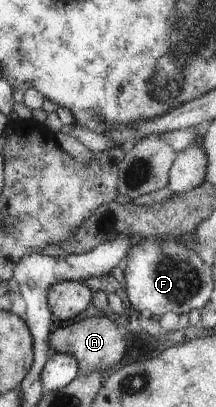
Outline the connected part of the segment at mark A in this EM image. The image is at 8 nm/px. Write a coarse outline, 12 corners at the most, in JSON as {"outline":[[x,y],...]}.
{"outline":[[111,314],[51,332],[49,346],[84,373],[122,360],[124,334]]}

